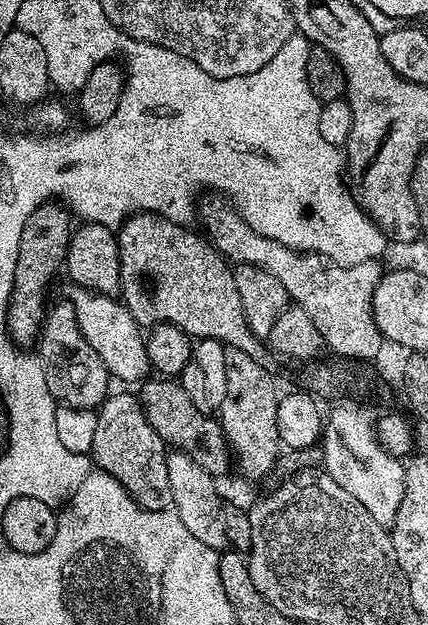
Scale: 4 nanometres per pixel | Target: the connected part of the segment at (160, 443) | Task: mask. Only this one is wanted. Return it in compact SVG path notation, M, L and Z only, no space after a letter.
M113 391L96 412L96 429L91 457L95 467L110 474L146 512L166 512L172 508L170 474L166 470L169 449L144 413L139 399L128 392Z

